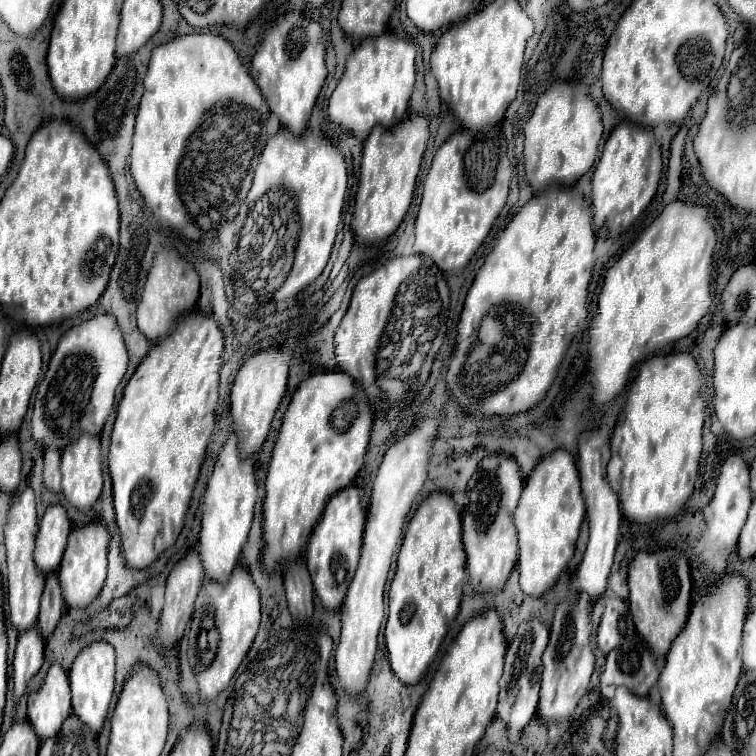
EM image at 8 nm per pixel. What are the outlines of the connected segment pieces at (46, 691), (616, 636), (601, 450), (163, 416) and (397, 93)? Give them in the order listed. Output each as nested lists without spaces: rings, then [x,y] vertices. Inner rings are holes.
[[[53,665],[39,691],[29,695],[27,703],[29,721],[41,741],[55,737],[61,731],[63,721],[71,715],[69,677],[61,665]]]
[[[613,597],[607,601],[607,609],[601,617],[601,625],[597,631],[597,647],[607,655],[611,649],[621,645],[621,631],[619,631],[619,619],[627,611],[627,603],[619,597]]]
[[[607,427],[595,431],[595,435],[581,435],[579,439],[579,473],[581,473],[581,489],[587,503],[587,519],[589,519],[589,545],[583,555],[583,561],[577,567],[575,579],[571,583],[571,589],[575,593],[587,593],[591,601],[597,601],[607,591],[607,577],[615,559],[617,549],[617,537],[619,537],[619,525],[621,525],[621,511],[619,511],[619,499],[617,493],[611,489],[607,479],[607,463],[609,463],[611,451],[609,451],[609,435]]]
[[[199,311],[183,315],[175,331],[149,351],[123,391],[111,433],[107,465],[113,479],[121,551],[125,563],[133,569],[151,565],[177,541],[183,529],[215,425],[223,345],[221,329],[213,317]],[[143,483],[149,483],[151,489],[145,507],[137,517],[131,497]]]
[[[383,33],[369,47],[355,49],[345,73],[329,99],[329,115],[335,123],[353,131],[355,137],[367,139],[375,125],[393,127],[403,121],[409,109],[409,97],[415,85],[415,47],[393,33]]]

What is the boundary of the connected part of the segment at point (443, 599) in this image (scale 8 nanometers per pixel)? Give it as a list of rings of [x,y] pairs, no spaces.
[[[431,493],[407,525],[397,557],[397,571],[389,589],[389,617],[385,641],[389,663],[397,679],[415,685],[433,663],[447,635],[447,611],[459,613],[465,573],[465,549],[461,541],[461,515],[447,493]]]

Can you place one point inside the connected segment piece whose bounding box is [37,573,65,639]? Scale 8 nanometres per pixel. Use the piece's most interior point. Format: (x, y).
(52, 607)

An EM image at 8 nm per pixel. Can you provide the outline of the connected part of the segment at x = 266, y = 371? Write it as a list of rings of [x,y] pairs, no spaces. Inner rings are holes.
[[[277,349],[255,353],[239,369],[231,389],[231,417],[233,417],[233,433],[239,439],[241,457],[253,457],[265,443],[273,415],[287,389],[287,371],[289,371],[289,355]]]

